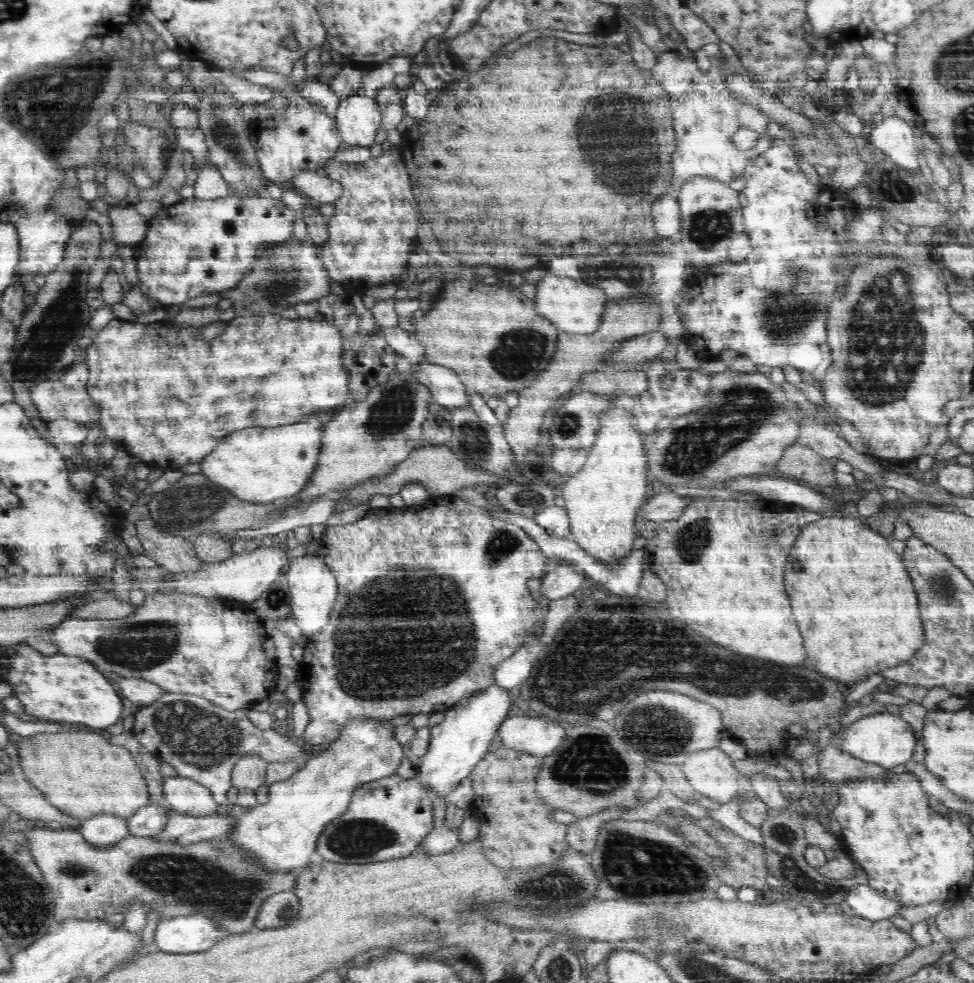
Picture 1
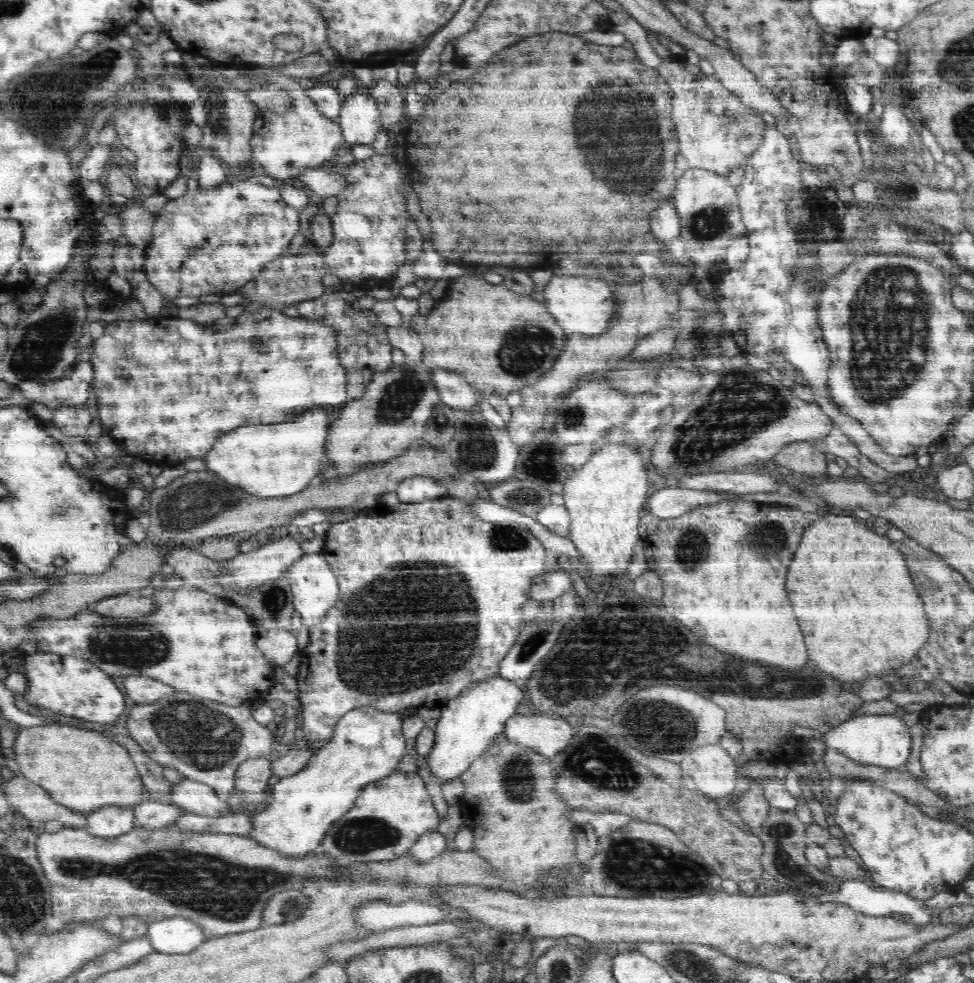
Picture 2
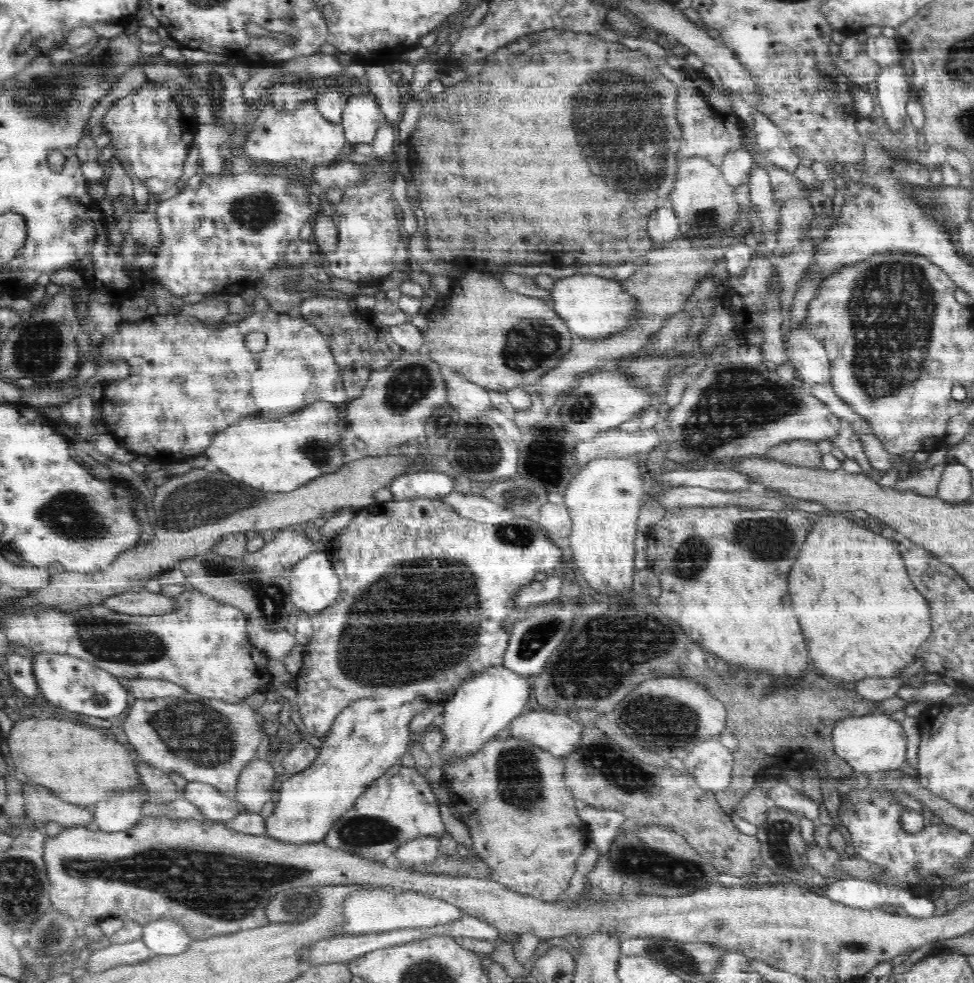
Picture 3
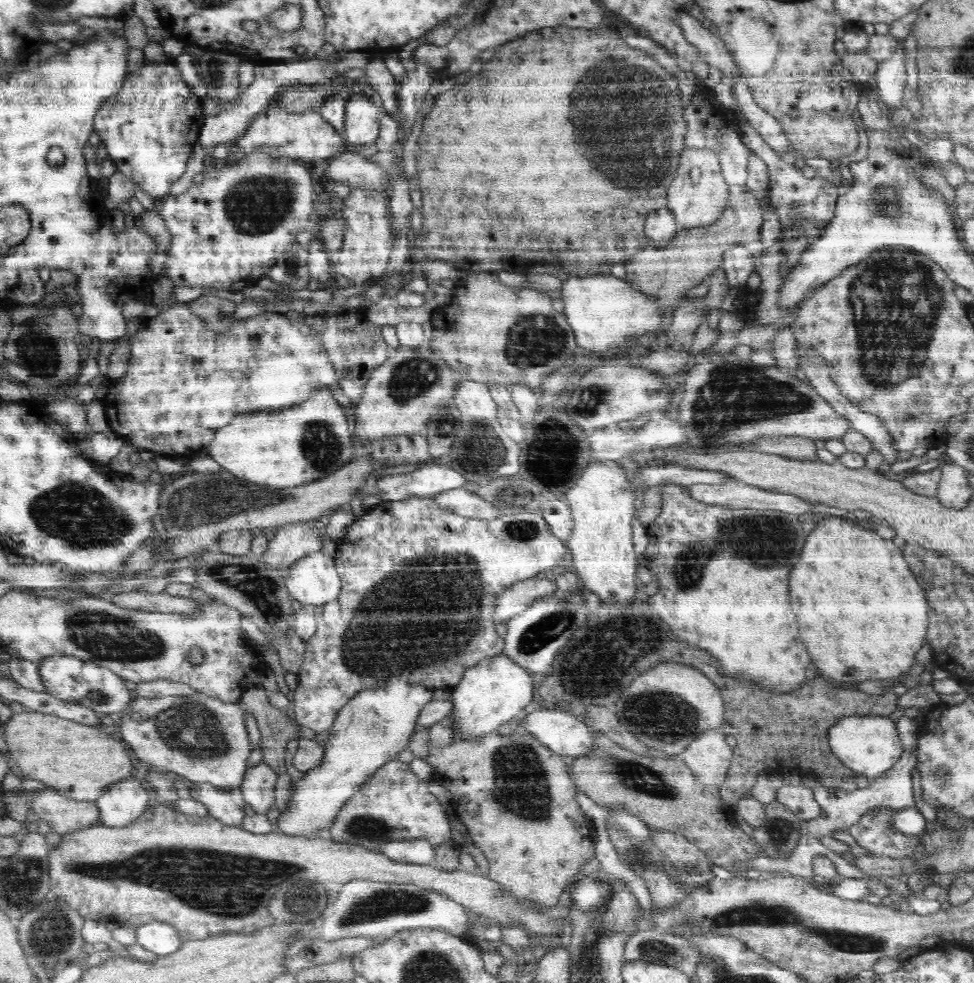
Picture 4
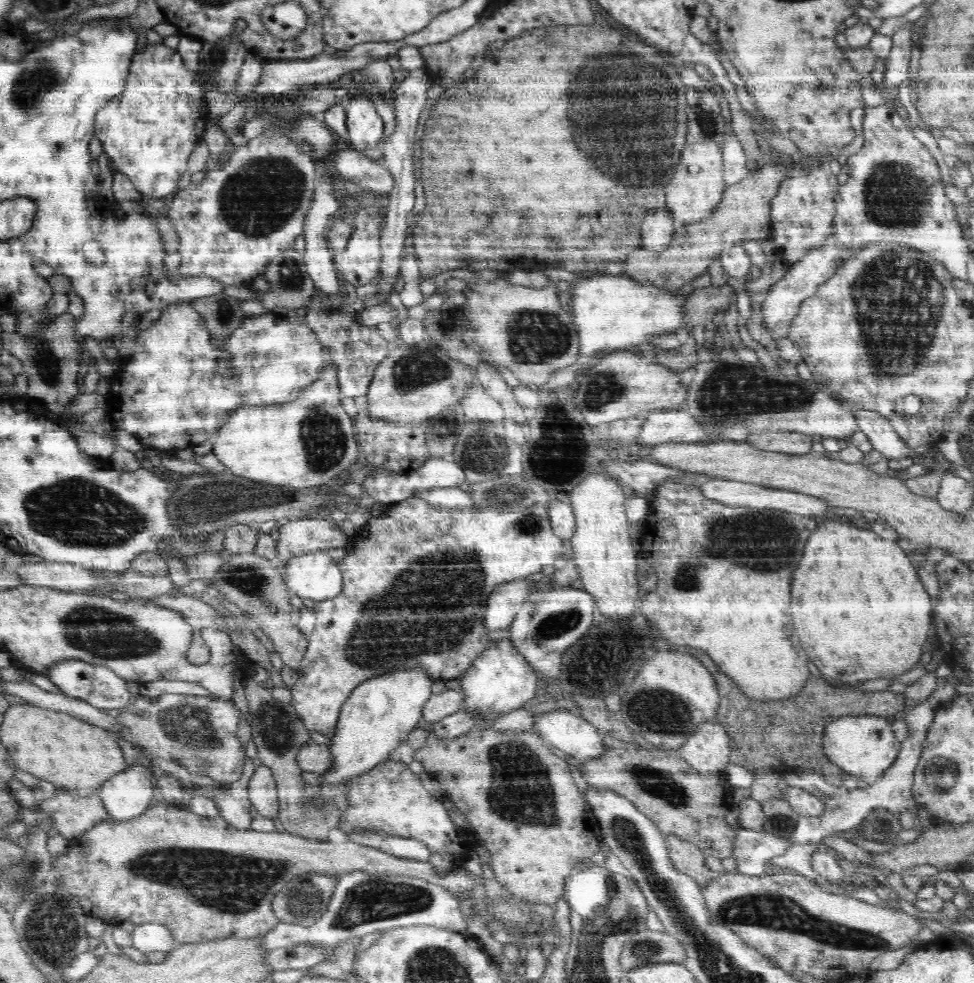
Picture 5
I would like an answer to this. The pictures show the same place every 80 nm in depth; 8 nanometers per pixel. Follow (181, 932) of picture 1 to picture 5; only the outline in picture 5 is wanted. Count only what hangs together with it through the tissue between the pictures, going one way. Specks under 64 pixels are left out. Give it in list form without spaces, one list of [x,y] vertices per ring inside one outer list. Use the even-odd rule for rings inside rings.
[[[140,924],[132,932],[132,946],[140,952],[169,952],[178,945],[170,929],[162,924]]]

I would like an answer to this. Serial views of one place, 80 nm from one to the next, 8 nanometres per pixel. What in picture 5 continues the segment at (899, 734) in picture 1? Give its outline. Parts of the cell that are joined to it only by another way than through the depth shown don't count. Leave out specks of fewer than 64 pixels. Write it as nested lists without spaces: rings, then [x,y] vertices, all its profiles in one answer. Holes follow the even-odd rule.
[[[844,716],[830,721],[823,735],[823,750],[826,757],[838,766],[846,776],[874,784],[882,774],[894,765],[902,749],[894,735],[892,722],[880,716]]]

